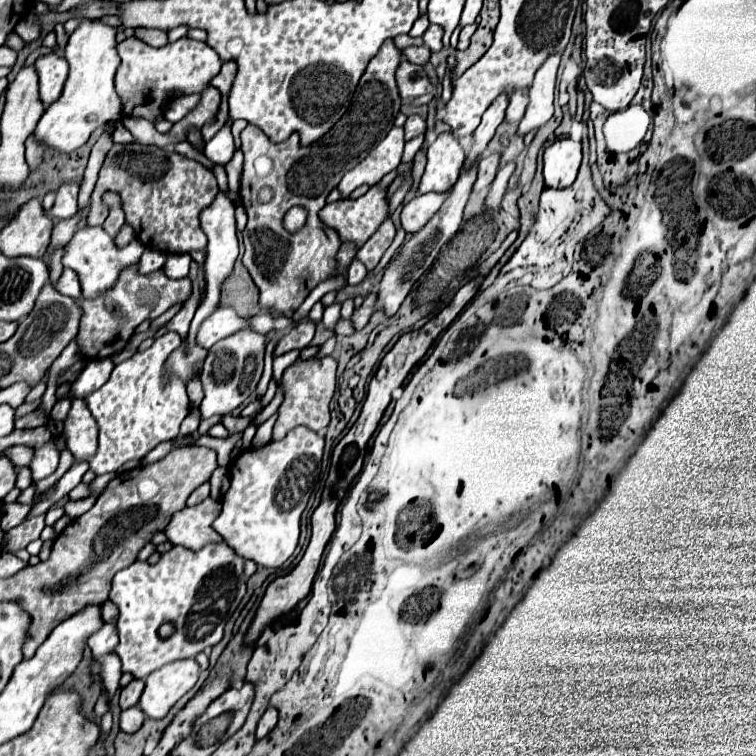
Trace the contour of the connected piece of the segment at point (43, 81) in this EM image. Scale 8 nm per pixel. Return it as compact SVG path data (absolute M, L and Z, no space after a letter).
M48 53L36 61L36 71L40 77L40 99L48 107L62 95L62 87L68 75L68 63L58 53Z

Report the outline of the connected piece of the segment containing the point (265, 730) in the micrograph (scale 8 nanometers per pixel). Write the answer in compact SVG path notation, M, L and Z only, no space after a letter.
M268 707L266 711L264 711L264 715L260 717L260 721L258 721L258 729L256 729L256 739L262 739L262 737L266 737L274 727L276 727L276 723L278 723L278 709L274 709L274 707Z

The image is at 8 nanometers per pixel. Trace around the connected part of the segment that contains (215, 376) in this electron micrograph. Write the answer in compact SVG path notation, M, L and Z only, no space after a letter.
M244 327L232 333L230 337L220 339L212 349L208 349L208 355L204 359L204 371L200 375L200 381L204 385L204 401L199 407L202 419L208 419L218 413L232 413L256 391L256 385L264 369L266 343L266 335L260 335L250 327Z

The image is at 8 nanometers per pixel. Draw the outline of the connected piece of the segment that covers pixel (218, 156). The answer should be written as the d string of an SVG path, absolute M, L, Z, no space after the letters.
M224 125L204 147L204 155L214 165L226 165L234 155L234 139L230 133L230 127Z

